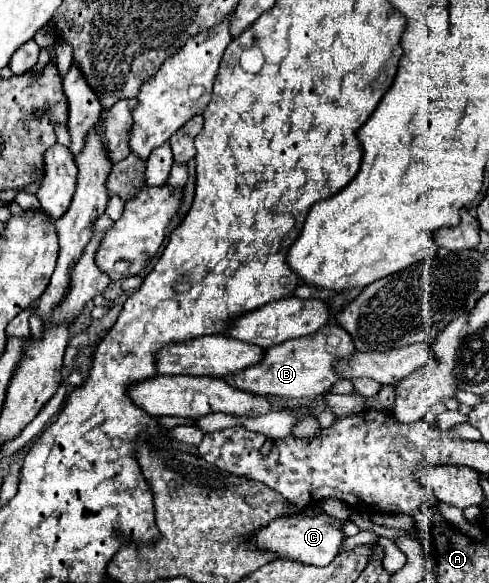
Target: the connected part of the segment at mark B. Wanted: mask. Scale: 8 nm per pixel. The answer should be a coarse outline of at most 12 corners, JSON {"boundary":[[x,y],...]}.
{"boundary":[[342,326],[286,340],[224,380],[240,390],[316,398],[356,348]]}

